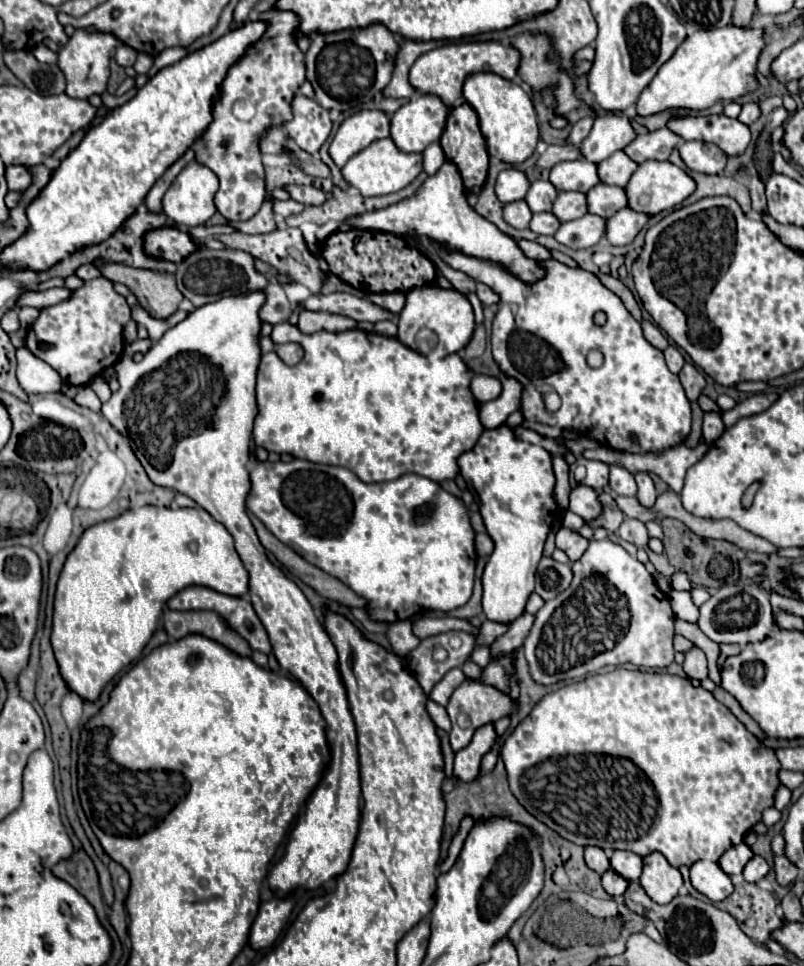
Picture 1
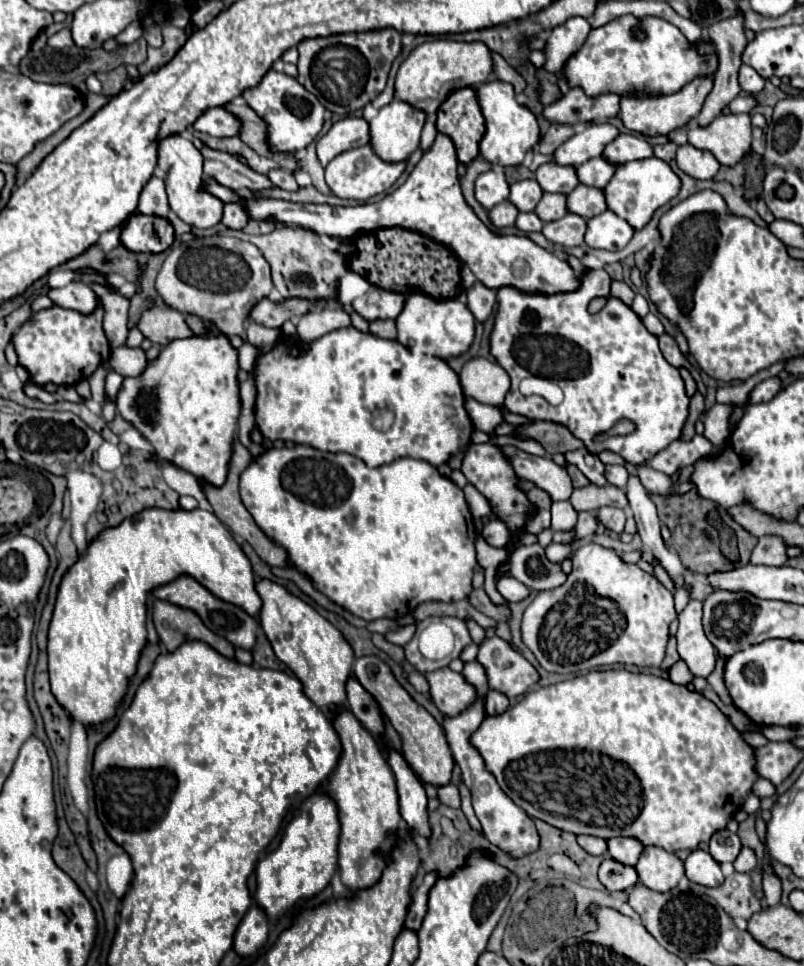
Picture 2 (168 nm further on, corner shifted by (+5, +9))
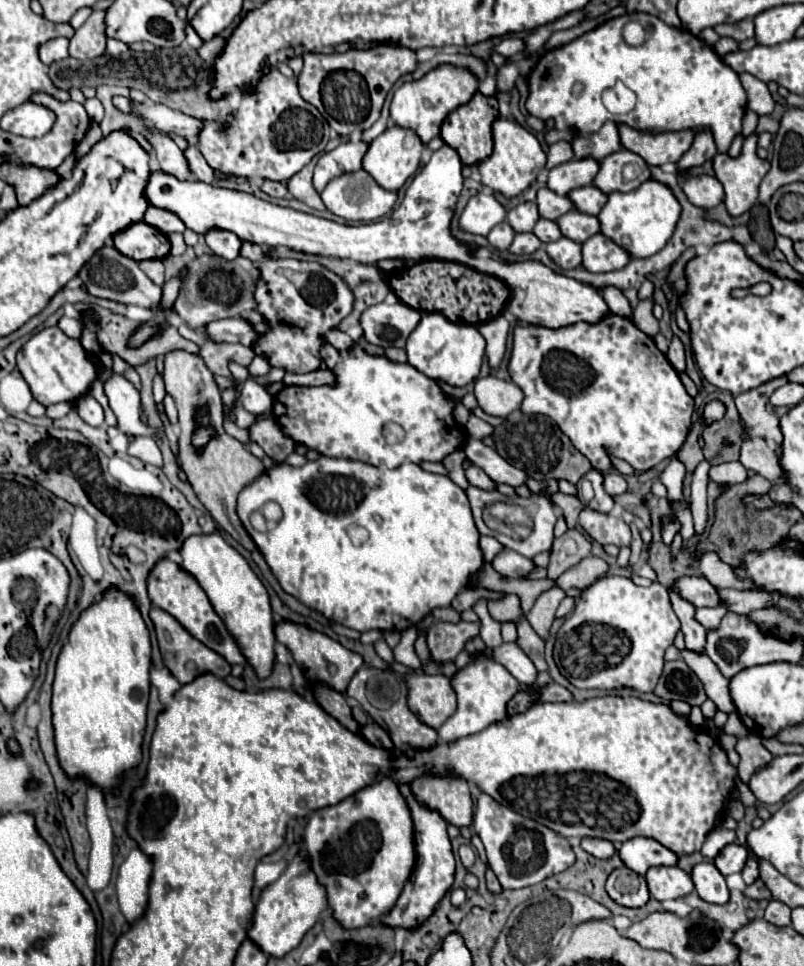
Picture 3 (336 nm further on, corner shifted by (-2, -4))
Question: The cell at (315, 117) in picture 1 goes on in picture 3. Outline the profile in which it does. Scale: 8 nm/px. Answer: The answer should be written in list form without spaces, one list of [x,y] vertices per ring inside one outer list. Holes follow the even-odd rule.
[[[271,69],[259,81],[255,93],[243,95],[243,107],[235,113],[233,125],[227,131],[221,129],[221,123],[203,121],[197,139],[199,151],[213,169],[249,179],[281,181],[291,179],[315,155],[323,153],[329,141],[329,125],[325,117],[299,95],[295,79],[287,79],[279,69]]]

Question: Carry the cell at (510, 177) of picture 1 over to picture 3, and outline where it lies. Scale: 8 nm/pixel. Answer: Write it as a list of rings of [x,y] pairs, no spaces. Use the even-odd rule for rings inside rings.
[[[481,191],[469,199],[459,225],[461,229],[477,235],[487,235],[497,223],[507,217],[507,209],[495,199],[491,191]]]

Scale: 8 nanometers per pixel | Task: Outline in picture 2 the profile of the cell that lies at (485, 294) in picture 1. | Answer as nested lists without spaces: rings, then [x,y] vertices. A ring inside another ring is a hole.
[[[478,282],[466,290],[466,296],[468,296],[468,308],[474,314],[474,318],[480,322],[486,322],[492,316],[492,310],[496,304],[496,292],[492,292],[490,288],[484,288],[484,284]]]

